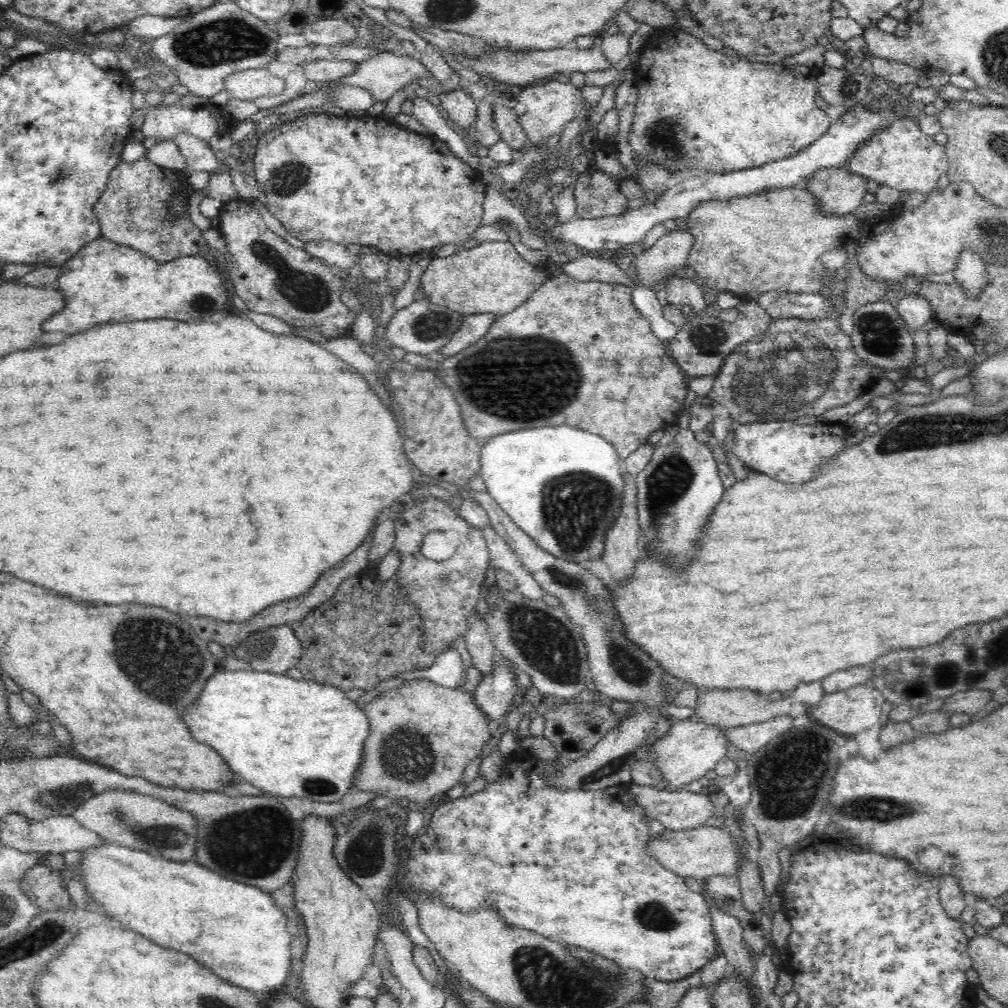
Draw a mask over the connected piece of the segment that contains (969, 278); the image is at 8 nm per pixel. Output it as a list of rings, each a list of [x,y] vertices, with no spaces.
[[[964,247],[957,258],[958,264],[954,269],[955,280],[960,282],[961,287],[969,298],[978,298],[984,290],[984,286],[990,282],[988,268],[982,258],[974,249]]]

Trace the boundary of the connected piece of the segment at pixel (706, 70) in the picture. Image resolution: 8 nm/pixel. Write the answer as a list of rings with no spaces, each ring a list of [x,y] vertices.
[[[676,25],[655,28],[638,63],[639,91],[627,139],[636,160],[658,164],[670,173],[686,168],[726,173],[790,158],[824,136],[831,125],[826,111],[814,101],[822,72],[818,67],[751,62],[731,51],[710,49]]]

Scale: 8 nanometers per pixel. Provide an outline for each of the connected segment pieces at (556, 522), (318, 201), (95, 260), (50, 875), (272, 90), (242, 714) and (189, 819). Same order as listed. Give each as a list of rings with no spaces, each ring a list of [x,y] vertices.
[[[546,426],[486,439],[480,454],[480,476],[488,494],[539,548],[556,558],[581,563],[602,556],[606,532],[614,526],[622,510],[626,483],[620,464],[623,466],[623,461],[618,457],[616,447],[604,437],[570,426]]]
[[[310,113],[287,123],[281,122],[277,126],[259,134],[257,148],[254,154],[254,170],[259,190],[267,196],[268,210],[282,223],[290,236],[312,242],[312,240],[329,240],[342,246],[360,244],[371,246],[380,252],[385,252],[394,258],[415,254],[432,255],[432,250],[438,250],[446,244],[453,244],[460,249],[464,248],[472,234],[482,224],[485,189],[481,173],[460,160],[450,147],[441,140],[429,134],[416,133],[405,129],[402,125],[386,118],[369,114],[351,114],[343,116],[327,115],[326,113]]]
[[[102,237],[86,243],[59,268],[58,280],[50,283],[46,288],[60,291],[66,301],[66,307],[42,323],[42,329],[46,333],[64,332],[67,335],[74,335],[76,332],[91,330],[106,323],[155,318],[211,320],[213,317],[225,315],[231,298],[224,288],[225,275],[219,274],[218,270],[200,255],[181,256],[162,264],[139,250]]]
[[[38,864],[30,868],[21,881],[23,894],[45,911],[67,910],[70,896],[64,887],[62,872]]]
[[[267,68],[244,70],[226,78],[230,98],[256,100],[262,96],[278,96],[284,92],[284,79],[273,76]]]
[[[221,668],[221,670],[216,671],[214,675],[210,676],[210,680],[204,686],[204,690],[200,692],[200,698],[184,714],[184,720],[186,720],[186,726],[190,728],[190,732],[194,734],[194,738],[198,742],[208,744],[210,748],[214,748],[228,762],[228,767],[232,768],[232,773],[241,782],[250,783],[260,791],[282,796],[282,798],[308,798],[310,801],[338,802],[344,798],[346,793],[352,793],[354,791],[354,776],[358,772],[358,764],[362,760],[362,748],[364,748],[366,736],[369,736],[371,729],[363,707],[358,708],[362,701],[352,702],[344,693],[345,691],[340,690],[340,688],[305,680],[298,674],[292,672],[280,675],[246,669],[230,671]]]
[[[102,792],[74,810],[72,818],[112,844],[120,844],[163,856],[172,861],[187,861],[196,854],[198,823],[190,813],[168,805],[166,801],[136,792]]]

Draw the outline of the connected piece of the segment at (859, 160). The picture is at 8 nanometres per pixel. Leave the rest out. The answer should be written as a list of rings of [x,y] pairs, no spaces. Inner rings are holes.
[[[901,117],[894,124],[870,136],[848,160],[846,168],[881,185],[891,186],[900,192],[930,194],[938,180],[948,172],[948,155],[945,145],[936,143],[934,136],[924,134],[918,121]]]

